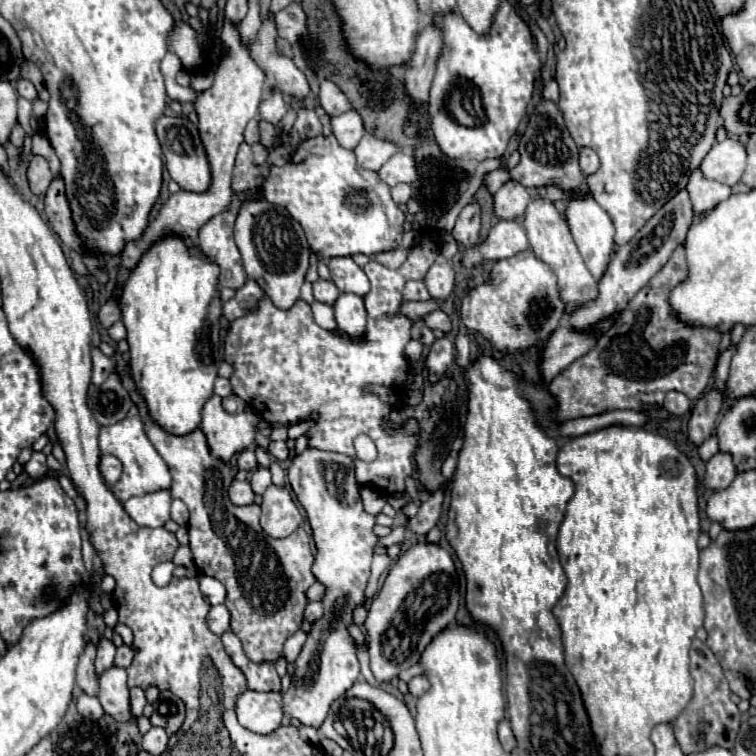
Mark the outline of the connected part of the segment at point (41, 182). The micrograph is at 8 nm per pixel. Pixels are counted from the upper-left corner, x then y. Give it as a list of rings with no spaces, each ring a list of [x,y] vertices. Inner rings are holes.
[[[40,155],[32,157],[30,167],[28,167],[28,181],[30,181],[30,189],[36,195],[46,193],[50,181],[52,181],[52,173],[50,173],[50,165],[48,165],[46,157],[40,157]]]

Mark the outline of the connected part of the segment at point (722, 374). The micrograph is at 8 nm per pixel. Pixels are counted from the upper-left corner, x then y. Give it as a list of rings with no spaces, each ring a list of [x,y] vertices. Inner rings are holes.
[[[730,345],[730,347],[726,347],[726,349],[720,353],[720,359],[718,359],[718,365],[716,365],[716,381],[714,381],[714,385],[716,385],[720,391],[724,391],[724,383],[726,383],[726,379],[728,379],[730,359],[732,359],[734,353],[736,353],[736,345]]]

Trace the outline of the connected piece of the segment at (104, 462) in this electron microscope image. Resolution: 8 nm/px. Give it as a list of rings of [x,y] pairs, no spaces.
[[[102,455],[102,459],[100,459],[100,471],[102,471],[104,481],[112,487],[120,479],[120,473],[122,473],[120,459],[112,457],[112,455]]]

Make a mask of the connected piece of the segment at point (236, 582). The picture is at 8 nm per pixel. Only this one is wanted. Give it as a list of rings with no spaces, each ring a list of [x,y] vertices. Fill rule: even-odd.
[[[114,353],[114,371],[120,373],[124,389],[128,389],[132,401],[136,403],[140,417],[144,421],[144,429],[154,449],[166,461],[172,487],[170,493],[174,499],[182,499],[190,509],[188,535],[190,549],[194,555],[196,567],[208,575],[218,579],[226,587],[226,607],[232,615],[230,629],[242,641],[244,653],[252,661],[276,661],[282,655],[284,641],[302,625],[302,611],[308,603],[306,589],[316,581],[310,567],[314,563],[310,551],[310,537],[304,527],[298,527],[286,539],[274,539],[266,535],[258,523],[260,507],[246,505],[236,507],[228,499],[228,487],[236,477],[236,469],[218,459],[206,441],[202,429],[194,429],[188,435],[172,435],[162,429],[148,413],[148,405],[144,397],[134,385],[130,375],[130,367],[120,353]],[[234,549],[248,549],[248,579],[242,575],[242,557],[240,563],[236,559]]]

